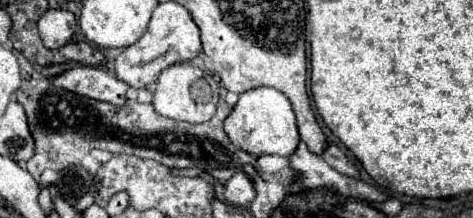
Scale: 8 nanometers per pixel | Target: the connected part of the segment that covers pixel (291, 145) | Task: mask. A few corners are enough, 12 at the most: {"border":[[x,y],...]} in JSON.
{"border":[[247,90],[225,120],[237,148],[289,158],[299,146],[289,98]]}

